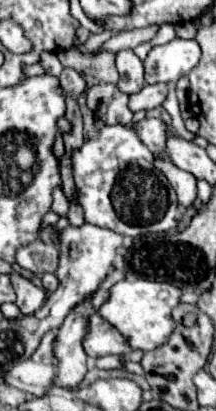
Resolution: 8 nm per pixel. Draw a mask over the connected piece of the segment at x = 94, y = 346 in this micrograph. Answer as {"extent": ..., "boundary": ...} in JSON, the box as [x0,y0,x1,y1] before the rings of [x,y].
{"extent":[83,311,131,357],"boundary":[[[97,311],[89,317],[87,333],[83,339],[83,349],[89,357],[127,355],[131,351],[131,347],[125,343],[125,337],[119,335],[119,331],[111,323],[101,319]]]}

